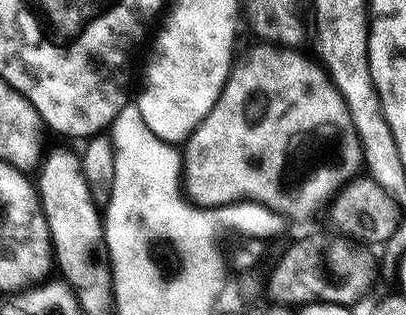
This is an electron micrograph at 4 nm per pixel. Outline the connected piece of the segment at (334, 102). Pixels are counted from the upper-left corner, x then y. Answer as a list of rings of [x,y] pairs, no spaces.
[[[254,42],[254,45],[243,56],[241,53],[240,60],[243,60],[243,64],[238,62],[231,67],[230,77],[220,90],[220,98],[216,98],[212,110],[208,110],[208,114],[202,119],[200,126],[196,126],[196,130],[186,139],[184,147],[181,149],[184,191],[194,203],[203,206],[217,206],[234,204],[240,200],[250,200],[254,204],[262,204],[265,208],[279,212],[284,218],[290,219],[291,216],[294,220],[302,220],[305,216],[312,215],[322,204],[324,206],[347,181],[359,175],[364,164],[362,144],[358,141],[354,123],[350,118],[350,111],[334,84],[331,83],[326,69],[322,67],[321,63],[314,58],[309,60],[304,53],[298,51],[302,50],[273,42]]]

